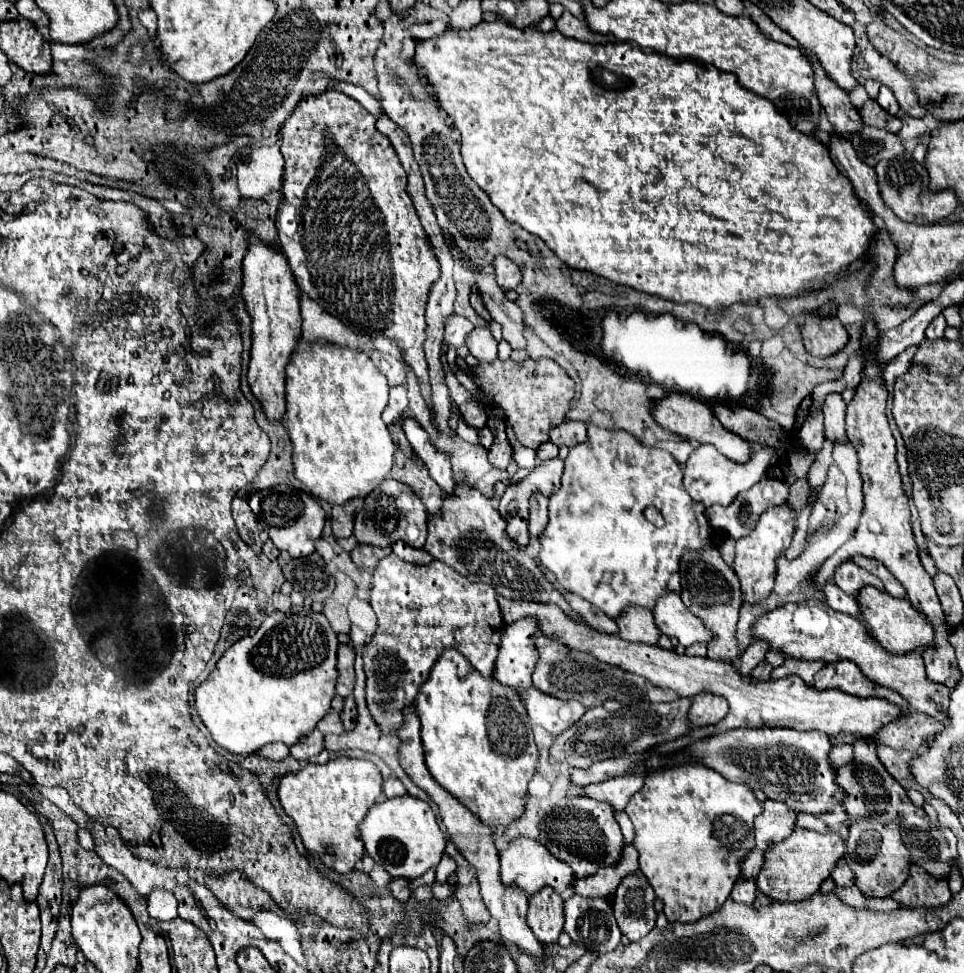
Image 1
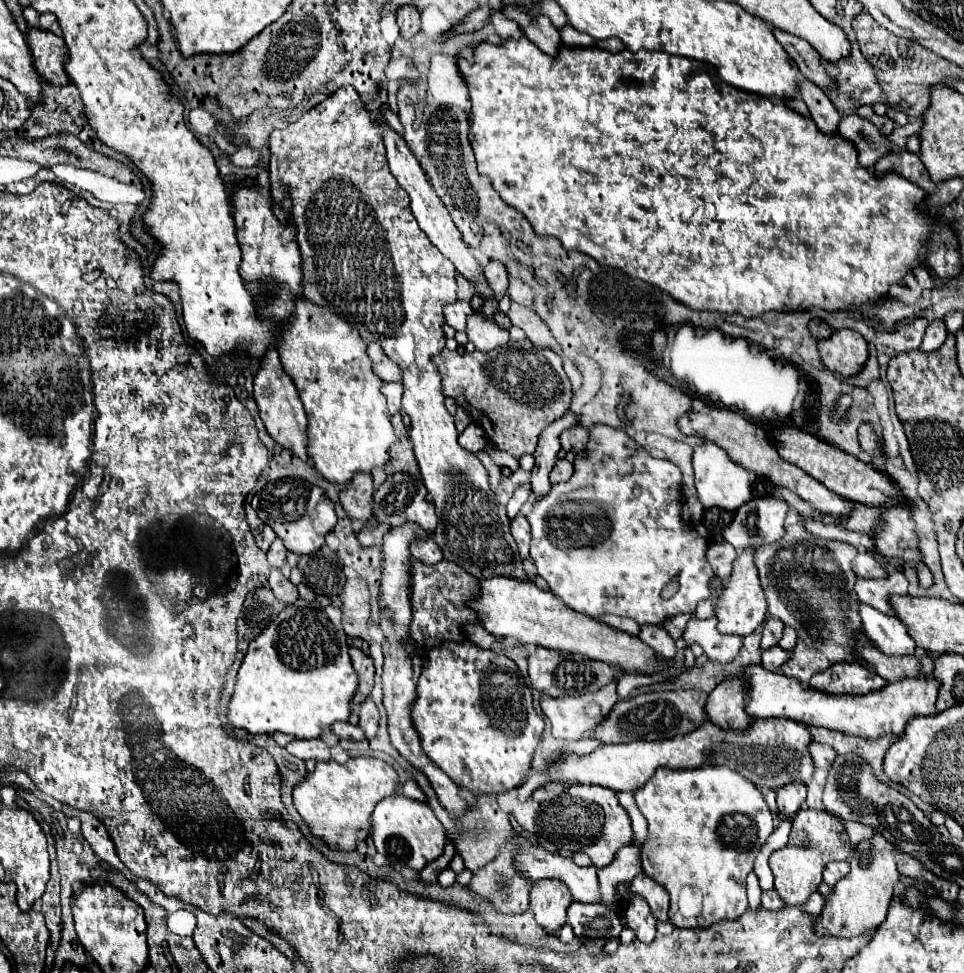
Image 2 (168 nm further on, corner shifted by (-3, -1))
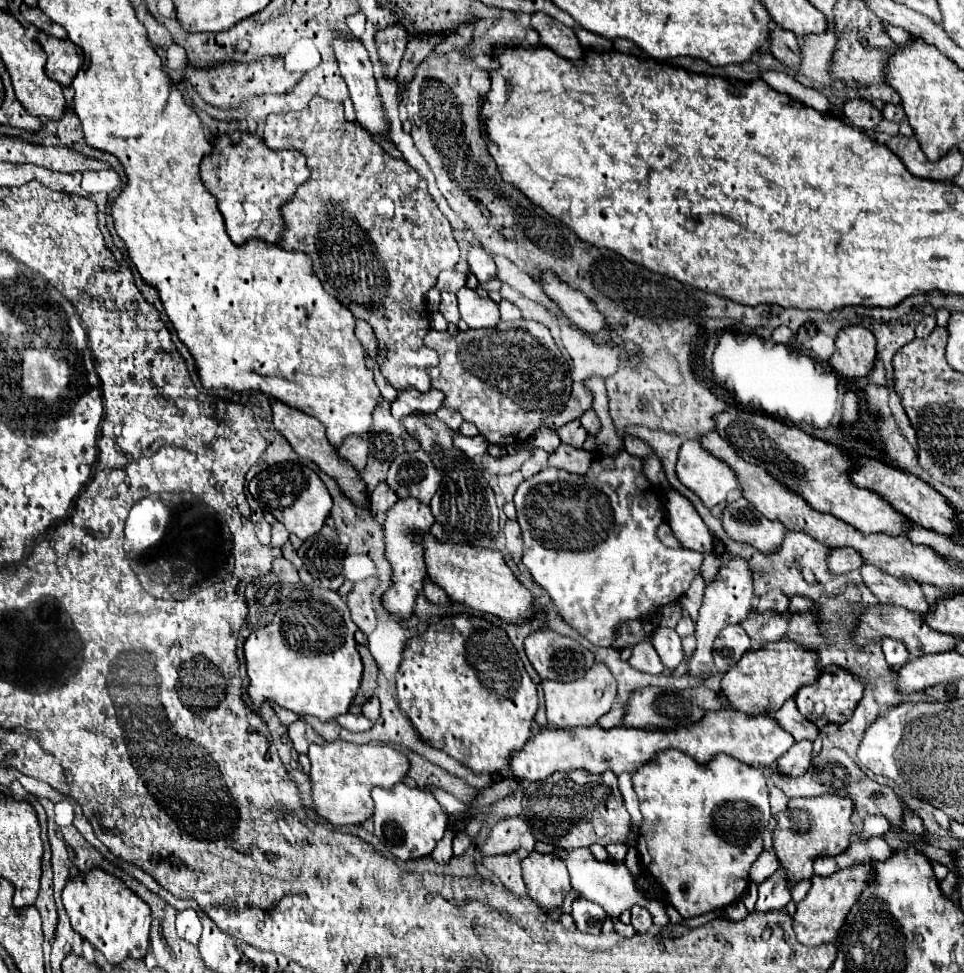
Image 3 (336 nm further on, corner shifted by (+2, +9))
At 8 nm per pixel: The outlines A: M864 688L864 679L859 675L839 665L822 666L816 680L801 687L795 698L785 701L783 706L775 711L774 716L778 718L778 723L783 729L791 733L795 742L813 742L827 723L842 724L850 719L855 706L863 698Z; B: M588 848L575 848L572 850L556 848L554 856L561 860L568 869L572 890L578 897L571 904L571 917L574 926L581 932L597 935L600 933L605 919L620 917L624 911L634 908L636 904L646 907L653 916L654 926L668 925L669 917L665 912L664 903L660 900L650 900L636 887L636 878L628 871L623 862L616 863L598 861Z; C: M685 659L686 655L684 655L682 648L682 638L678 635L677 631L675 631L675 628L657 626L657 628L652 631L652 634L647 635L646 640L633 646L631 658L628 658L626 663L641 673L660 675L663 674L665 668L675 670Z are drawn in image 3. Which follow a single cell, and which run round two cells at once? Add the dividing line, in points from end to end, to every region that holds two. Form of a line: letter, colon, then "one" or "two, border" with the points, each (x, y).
A: two, border (794, 698), (796, 708), (819, 730)
B: two, border (578, 896), (580, 895), (596, 902), (608, 917)
C: two, border (647, 638), (660, 661), (666, 667)

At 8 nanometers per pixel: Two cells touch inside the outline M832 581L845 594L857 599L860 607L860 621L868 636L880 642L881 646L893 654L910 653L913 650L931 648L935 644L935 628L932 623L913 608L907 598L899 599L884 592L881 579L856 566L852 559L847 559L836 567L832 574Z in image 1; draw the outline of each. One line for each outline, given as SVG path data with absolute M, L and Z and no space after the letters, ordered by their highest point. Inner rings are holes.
M847 559L836 567L832 574L832 581L841 588L845 594L856 597L862 586L873 586L884 591L883 582L877 576L867 572L867 570L856 566L852 559Z
M862 586L856 599L860 607L860 621L867 635L880 642L888 652L905 654L916 649L931 648L935 644L935 628L932 623L915 610L907 598L895 598L873 586Z

